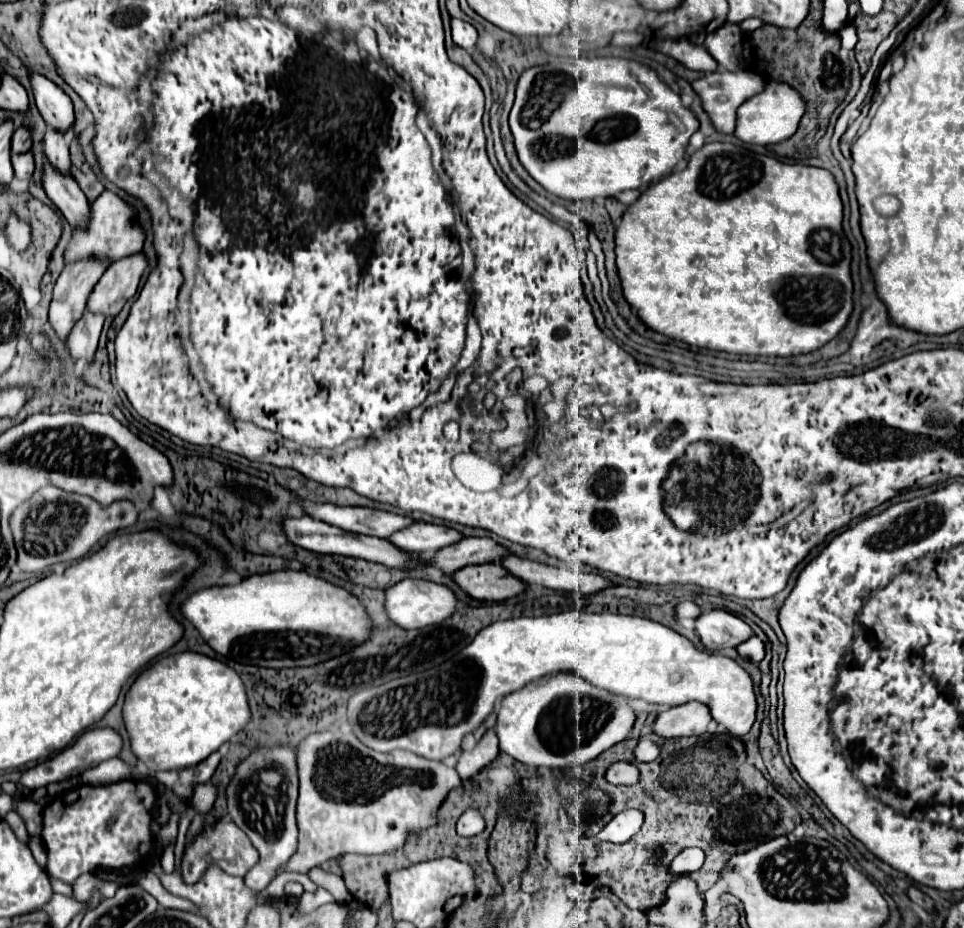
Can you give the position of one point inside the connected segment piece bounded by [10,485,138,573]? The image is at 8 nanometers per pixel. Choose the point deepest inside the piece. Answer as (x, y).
(53, 527)

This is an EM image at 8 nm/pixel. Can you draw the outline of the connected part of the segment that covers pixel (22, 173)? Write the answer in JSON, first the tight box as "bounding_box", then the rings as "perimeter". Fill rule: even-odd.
{"bounding_box":[12,153,34,181],"perimeter":[[[22,153],[22,155],[12,155],[12,165],[14,165],[14,177],[28,181],[34,171],[34,159],[32,153]]]}

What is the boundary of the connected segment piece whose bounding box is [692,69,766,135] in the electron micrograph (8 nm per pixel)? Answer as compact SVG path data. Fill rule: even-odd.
M718 69L714 73L706 73L704 77L692 81L694 91L698 93L698 97L702 99L702 107L708 113L712 125L716 127L716 131L730 135L736 129L736 111L742 103L746 103L746 99L758 95L764 91L764 81L756 72L748 69L740 69L737 71L724 71Z

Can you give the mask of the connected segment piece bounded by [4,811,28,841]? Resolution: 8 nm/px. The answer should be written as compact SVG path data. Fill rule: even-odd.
M10 811L10 813L4 817L4 821L14 829L14 833L20 833L20 837L22 837L24 841L28 841L28 831L26 831L26 827L24 827L24 821L18 817L16 811Z

